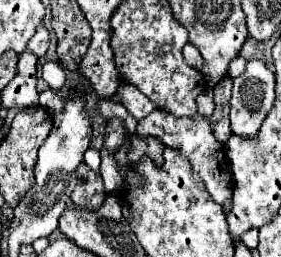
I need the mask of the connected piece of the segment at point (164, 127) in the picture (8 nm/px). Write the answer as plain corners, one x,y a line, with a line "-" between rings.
155,109
151,115
147,115
145,119
139,121
137,125
137,133
141,137
157,137
159,141
163,141
165,147
171,147
171,149
179,149
185,153
185,157
189,159
191,167
195,169
195,173
203,179
209,195
215,199
215,203
225,203
227,197
231,197
233,193
233,179
231,179
231,171
229,171
229,165
227,165
227,157
225,157
225,147
213,137
211,133
211,127
209,127
209,119
203,117
203,115
193,115
193,117
173,117
171,113
167,111
159,111

